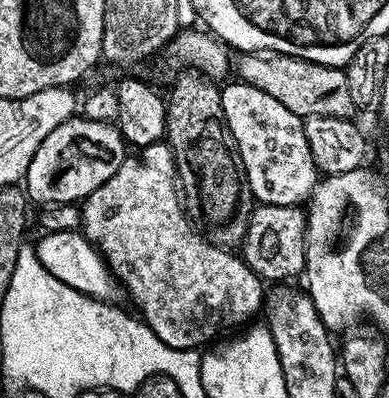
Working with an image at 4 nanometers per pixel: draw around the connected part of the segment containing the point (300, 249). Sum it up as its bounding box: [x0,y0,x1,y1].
[240,205,306,283]

